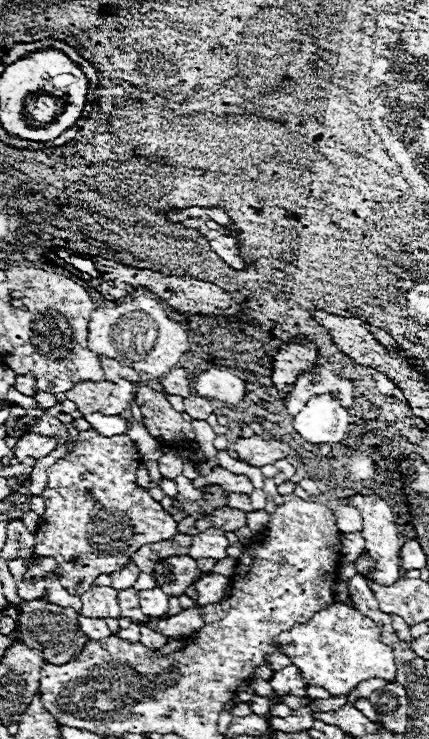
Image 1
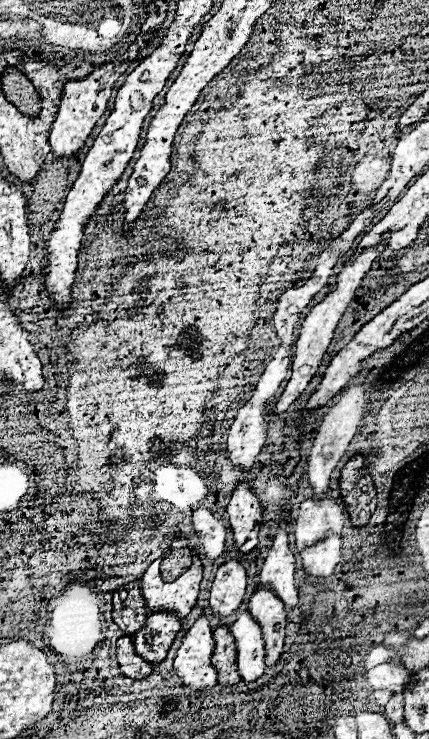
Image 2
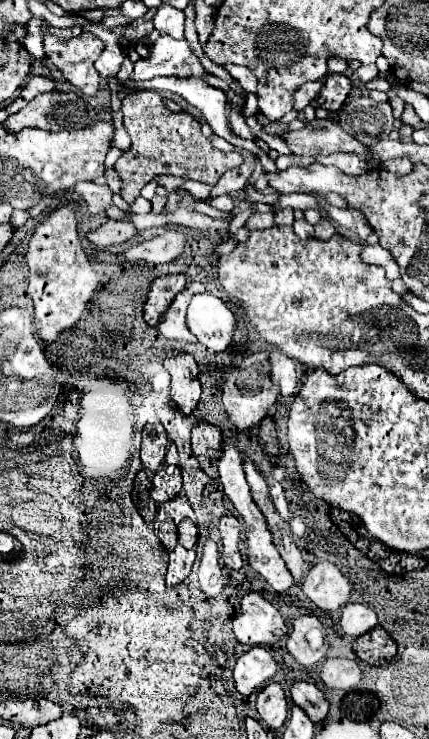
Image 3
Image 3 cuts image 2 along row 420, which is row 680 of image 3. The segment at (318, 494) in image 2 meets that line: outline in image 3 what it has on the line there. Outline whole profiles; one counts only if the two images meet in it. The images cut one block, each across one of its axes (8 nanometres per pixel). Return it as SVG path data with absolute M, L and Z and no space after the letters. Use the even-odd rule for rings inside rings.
M326 658L322 664L322 670L320 670L320 678L326 684L326 688L350 690L360 682L362 670L356 660Z

